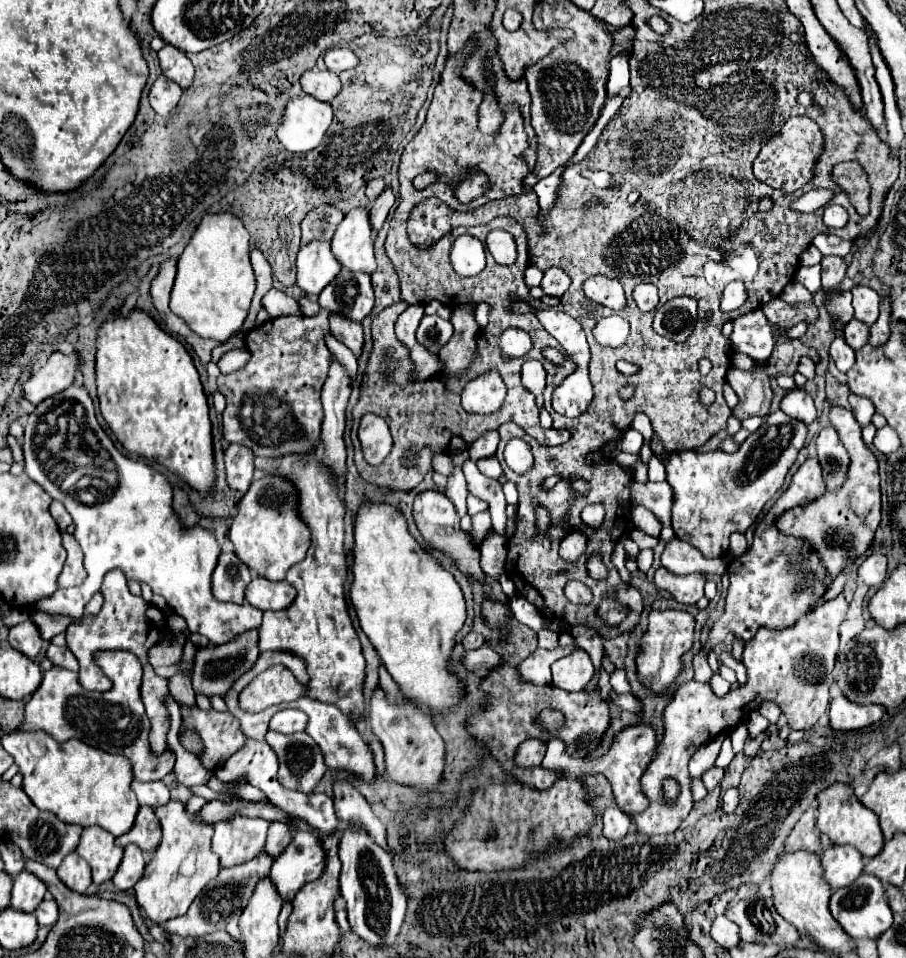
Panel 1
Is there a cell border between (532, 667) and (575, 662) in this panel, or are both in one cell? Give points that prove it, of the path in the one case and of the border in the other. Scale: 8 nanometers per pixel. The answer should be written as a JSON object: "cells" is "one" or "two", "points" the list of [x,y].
{"cells":"two","points":[[551,684],[551,666],[558,659],[570,655],[570,653],[579,648]]}

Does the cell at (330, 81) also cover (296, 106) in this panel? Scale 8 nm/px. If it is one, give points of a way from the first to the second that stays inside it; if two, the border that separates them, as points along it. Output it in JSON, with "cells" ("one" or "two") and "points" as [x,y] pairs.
{"cells":"two","points":[[303,94],[311,95],[312,97],[315,97],[315,100],[330,103]]}

